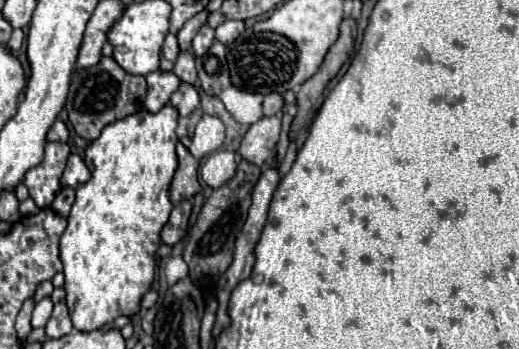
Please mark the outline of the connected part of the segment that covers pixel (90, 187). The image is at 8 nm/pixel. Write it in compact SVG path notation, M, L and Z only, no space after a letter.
M164 105L158 113L148 113L148 111L140 111L136 115L130 115L122 121L116 121L112 125L106 125L100 133L100 137L96 141L90 143L90 147L86 149L86 167L90 169L92 177L82 183L78 189L76 189L76 201L70 209L70 215L68 215L68 227L64 231L64 235L60 237L60 261L64 265L64 289L66 289L66 305L68 305L68 311L70 311L70 319L72 319L72 325L74 329L78 331L96 331L96 329L102 329L104 325L112 323L116 317L120 315L126 315L126 317L134 317L140 313L140 301L144 297L144 293L150 291L152 287L152 281L154 281L154 269L156 269L156 259L154 259L154 251L158 251L160 247L160 229L162 225L166 225L168 217L172 211L172 203L170 197L168 197L168 189L172 181L172 175L178 167L178 161L176 161L176 123L178 123L178 111L172 107L172 105Z

